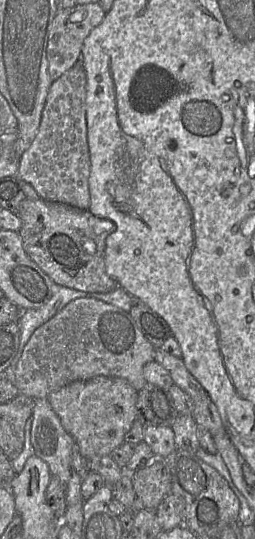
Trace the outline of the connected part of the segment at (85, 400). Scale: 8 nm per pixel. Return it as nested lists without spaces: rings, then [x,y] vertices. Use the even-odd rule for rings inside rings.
[[[96,376],[69,383],[50,393],[47,399],[63,428],[79,445],[82,455],[90,460],[94,457],[110,456],[115,448],[125,442],[125,434],[138,418],[137,397],[138,392],[127,380]]]

